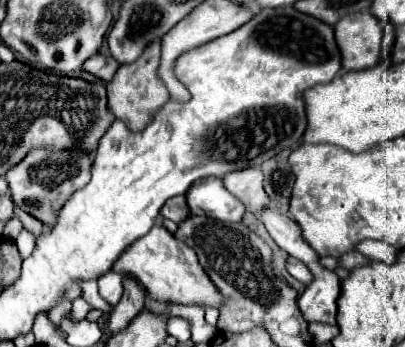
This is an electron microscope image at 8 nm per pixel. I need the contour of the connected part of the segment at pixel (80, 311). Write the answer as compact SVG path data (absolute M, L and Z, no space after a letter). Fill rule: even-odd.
M74 300L74 304L72 304L72 316L74 316L74 320L86 318L86 314L90 310L92 310L92 306L86 300Z

